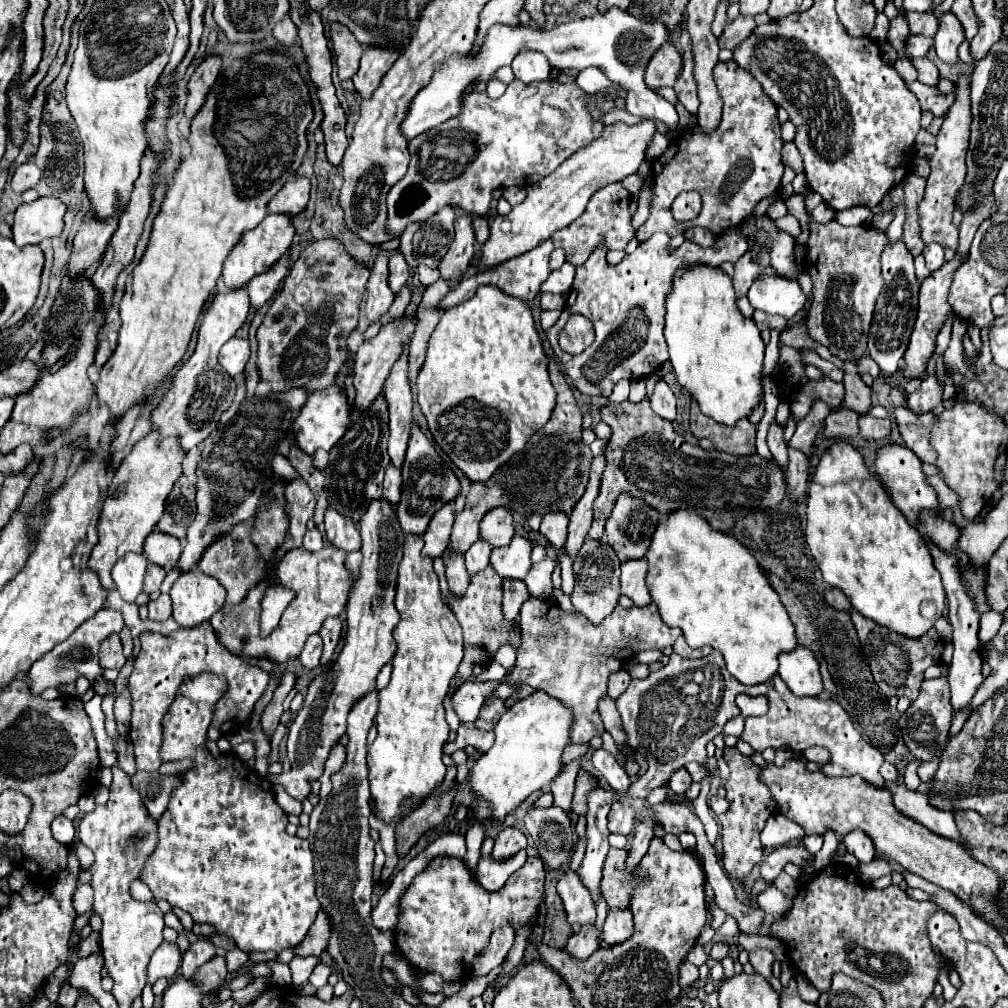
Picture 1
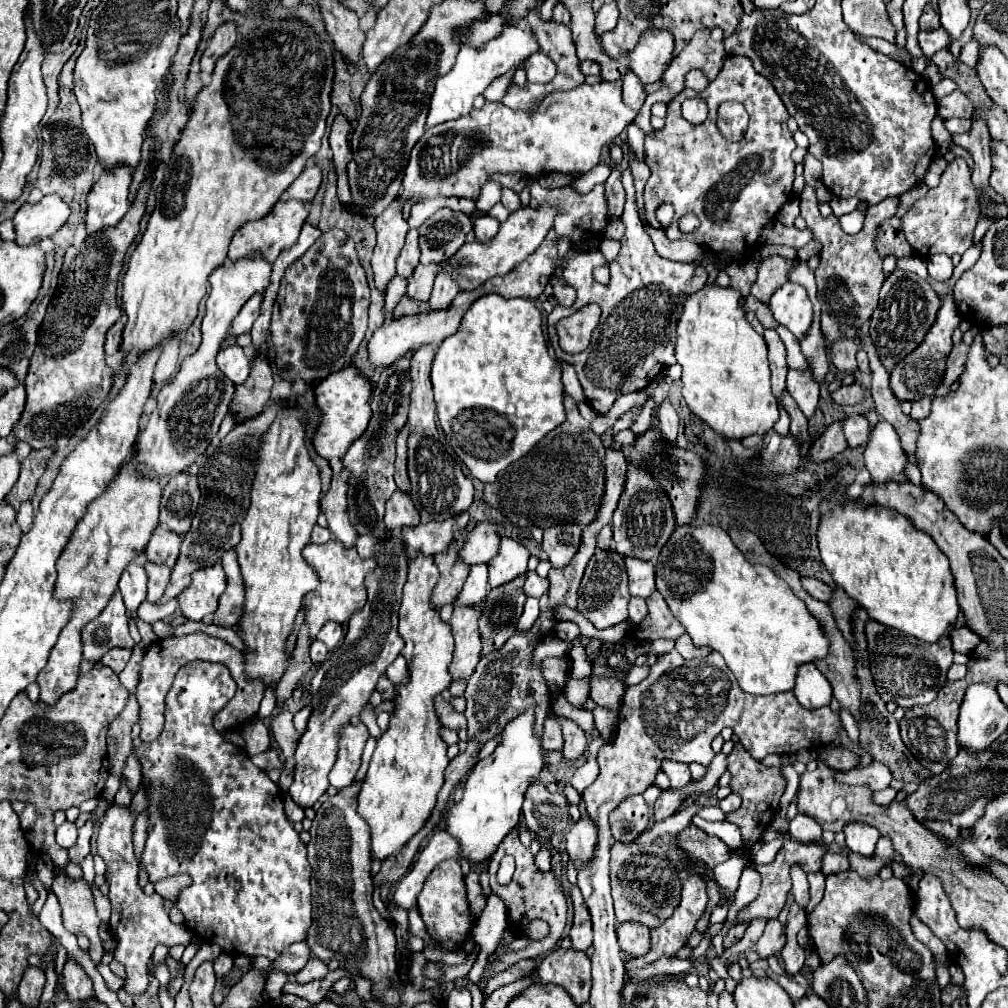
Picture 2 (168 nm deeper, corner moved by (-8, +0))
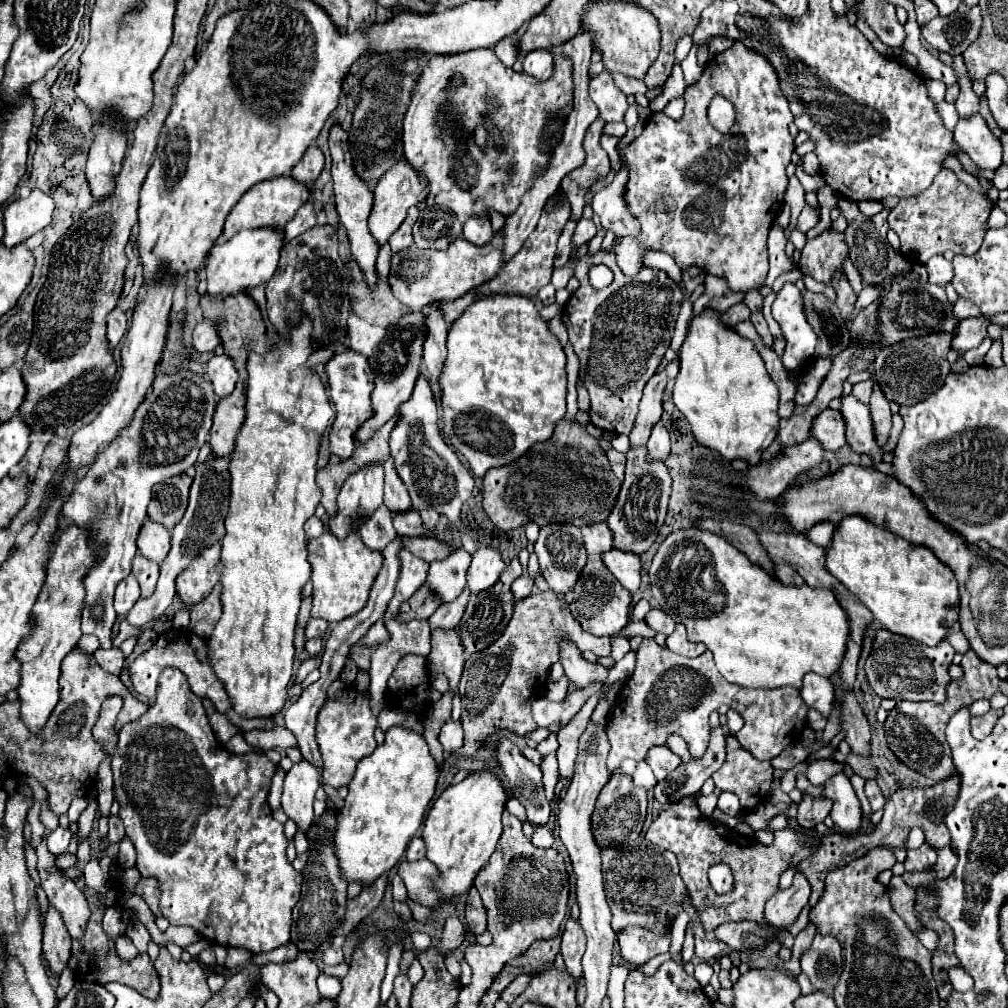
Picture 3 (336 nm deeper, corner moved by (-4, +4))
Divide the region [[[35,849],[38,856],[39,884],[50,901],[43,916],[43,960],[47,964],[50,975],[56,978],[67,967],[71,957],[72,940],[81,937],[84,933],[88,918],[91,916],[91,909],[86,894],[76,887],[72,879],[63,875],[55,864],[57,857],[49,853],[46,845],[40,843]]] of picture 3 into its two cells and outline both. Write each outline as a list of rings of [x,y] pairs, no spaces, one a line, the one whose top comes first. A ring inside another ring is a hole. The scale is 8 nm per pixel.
[[[40,843],[35,849],[38,856],[39,884],[43,893],[50,901],[49,904],[60,912],[72,940],[81,937],[91,916],[86,894],[76,887],[72,879],[63,875],[55,864],[57,857],[49,853],[44,843]]]
[[[51,904],[43,916],[43,960],[52,977],[56,978],[67,967],[71,957],[72,936],[64,920]]]

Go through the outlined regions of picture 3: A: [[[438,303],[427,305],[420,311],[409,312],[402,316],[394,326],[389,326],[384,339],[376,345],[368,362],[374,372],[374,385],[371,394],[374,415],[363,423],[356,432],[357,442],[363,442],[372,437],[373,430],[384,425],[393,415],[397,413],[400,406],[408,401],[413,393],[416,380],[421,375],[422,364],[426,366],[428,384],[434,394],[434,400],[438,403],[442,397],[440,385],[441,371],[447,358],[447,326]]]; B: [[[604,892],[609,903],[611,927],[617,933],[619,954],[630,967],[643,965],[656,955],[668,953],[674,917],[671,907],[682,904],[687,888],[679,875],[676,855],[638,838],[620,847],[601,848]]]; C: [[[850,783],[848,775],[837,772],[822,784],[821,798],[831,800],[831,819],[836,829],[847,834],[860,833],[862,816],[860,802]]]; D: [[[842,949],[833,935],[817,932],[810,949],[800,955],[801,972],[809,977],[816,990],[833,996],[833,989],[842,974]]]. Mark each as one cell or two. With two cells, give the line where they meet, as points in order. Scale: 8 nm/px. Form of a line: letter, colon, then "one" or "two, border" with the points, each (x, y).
A: two, border (423, 309), (426, 313), (424, 322), (427, 328), (425, 340), (422, 343), (423, 363)
B: two, border (617, 934), (630, 925), (637, 925), (658, 934), (668, 935)
C: one
D: one

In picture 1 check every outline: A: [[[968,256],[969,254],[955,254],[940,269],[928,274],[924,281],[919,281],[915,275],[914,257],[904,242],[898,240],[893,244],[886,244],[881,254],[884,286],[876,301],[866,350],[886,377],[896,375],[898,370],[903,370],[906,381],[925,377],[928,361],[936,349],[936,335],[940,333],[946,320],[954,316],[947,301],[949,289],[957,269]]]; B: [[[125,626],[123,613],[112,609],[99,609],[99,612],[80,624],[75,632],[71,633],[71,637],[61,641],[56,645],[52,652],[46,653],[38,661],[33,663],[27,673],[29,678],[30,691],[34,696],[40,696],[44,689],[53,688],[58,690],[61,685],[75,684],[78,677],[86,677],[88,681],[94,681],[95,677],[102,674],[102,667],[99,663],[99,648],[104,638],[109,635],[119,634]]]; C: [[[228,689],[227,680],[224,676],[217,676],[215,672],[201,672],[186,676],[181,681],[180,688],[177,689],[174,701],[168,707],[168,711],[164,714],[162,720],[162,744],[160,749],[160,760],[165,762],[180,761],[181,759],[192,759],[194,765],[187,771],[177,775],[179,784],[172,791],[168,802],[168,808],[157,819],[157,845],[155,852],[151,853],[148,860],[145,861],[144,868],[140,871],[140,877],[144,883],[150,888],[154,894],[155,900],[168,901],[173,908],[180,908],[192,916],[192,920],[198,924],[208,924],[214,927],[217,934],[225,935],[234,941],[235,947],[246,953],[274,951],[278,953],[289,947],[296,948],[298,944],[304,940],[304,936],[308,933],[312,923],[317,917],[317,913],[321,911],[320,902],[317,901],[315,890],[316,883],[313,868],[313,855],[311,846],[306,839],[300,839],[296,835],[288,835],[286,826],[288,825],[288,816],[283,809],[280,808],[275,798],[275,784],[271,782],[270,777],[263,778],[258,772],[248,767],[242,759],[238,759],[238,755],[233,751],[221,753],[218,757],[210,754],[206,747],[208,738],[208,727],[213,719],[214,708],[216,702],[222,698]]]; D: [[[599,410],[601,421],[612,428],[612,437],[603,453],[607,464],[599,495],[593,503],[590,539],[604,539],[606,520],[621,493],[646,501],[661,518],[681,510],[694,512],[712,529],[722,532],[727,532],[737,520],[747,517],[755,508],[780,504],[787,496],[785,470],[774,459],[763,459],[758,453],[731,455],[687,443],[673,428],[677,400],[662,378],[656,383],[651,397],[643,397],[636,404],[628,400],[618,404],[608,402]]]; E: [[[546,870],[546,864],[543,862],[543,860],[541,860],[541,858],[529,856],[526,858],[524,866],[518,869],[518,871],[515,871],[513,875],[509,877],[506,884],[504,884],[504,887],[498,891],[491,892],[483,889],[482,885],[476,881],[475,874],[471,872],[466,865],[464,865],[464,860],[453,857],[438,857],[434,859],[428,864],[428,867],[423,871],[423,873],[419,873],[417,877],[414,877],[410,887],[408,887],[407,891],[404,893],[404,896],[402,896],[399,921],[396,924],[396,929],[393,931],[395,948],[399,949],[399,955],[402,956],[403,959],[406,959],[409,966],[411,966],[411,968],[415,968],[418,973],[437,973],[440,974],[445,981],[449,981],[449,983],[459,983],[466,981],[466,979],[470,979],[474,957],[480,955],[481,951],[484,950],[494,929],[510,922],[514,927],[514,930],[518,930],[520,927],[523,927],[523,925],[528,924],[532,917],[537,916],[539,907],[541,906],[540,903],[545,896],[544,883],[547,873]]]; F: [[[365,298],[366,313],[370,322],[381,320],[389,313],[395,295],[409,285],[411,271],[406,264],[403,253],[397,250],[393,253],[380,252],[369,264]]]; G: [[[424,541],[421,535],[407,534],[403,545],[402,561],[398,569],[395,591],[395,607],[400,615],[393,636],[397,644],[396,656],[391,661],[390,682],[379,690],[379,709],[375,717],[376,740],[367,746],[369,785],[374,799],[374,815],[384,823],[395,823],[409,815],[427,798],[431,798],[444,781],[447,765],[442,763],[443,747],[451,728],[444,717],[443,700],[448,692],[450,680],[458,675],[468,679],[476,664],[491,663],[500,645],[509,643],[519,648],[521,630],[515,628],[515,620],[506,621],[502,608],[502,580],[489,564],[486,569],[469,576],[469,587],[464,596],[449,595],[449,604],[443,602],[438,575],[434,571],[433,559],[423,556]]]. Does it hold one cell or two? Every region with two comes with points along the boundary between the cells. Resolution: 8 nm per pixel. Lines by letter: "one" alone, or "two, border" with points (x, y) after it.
A: two, border (921, 281), (918, 291), (916, 318), (907, 347), (899, 362), (899, 369)
B: one
C: one
D: two, border (649, 398), (650, 406), (663, 418), (672, 422)
E: one
F: two, border (389, 254), (387, 282), (389, 288), (395, 294)
G: two, border (449, 604), (449, 609), (458, 621), (462, 633), (463, 654), (457, 667), (457, 674)

